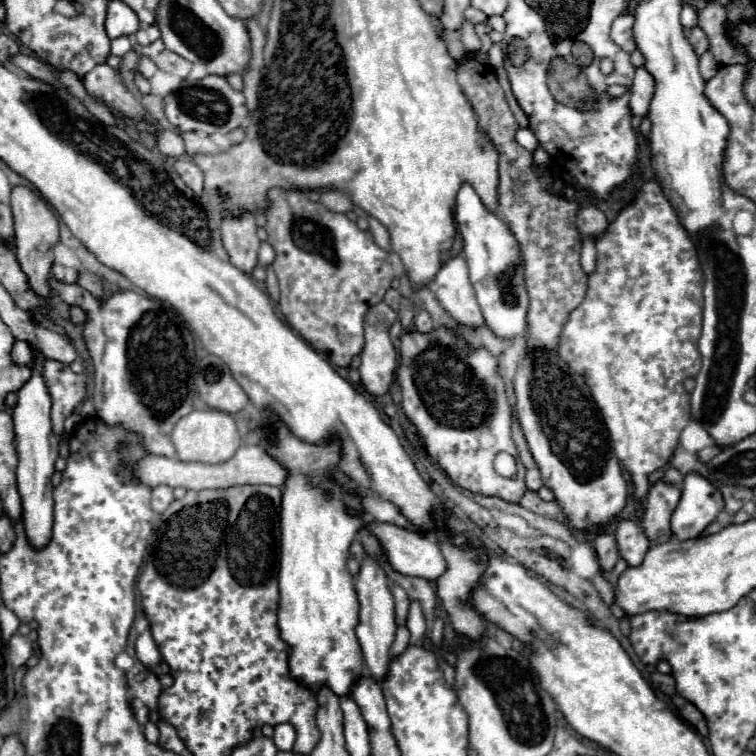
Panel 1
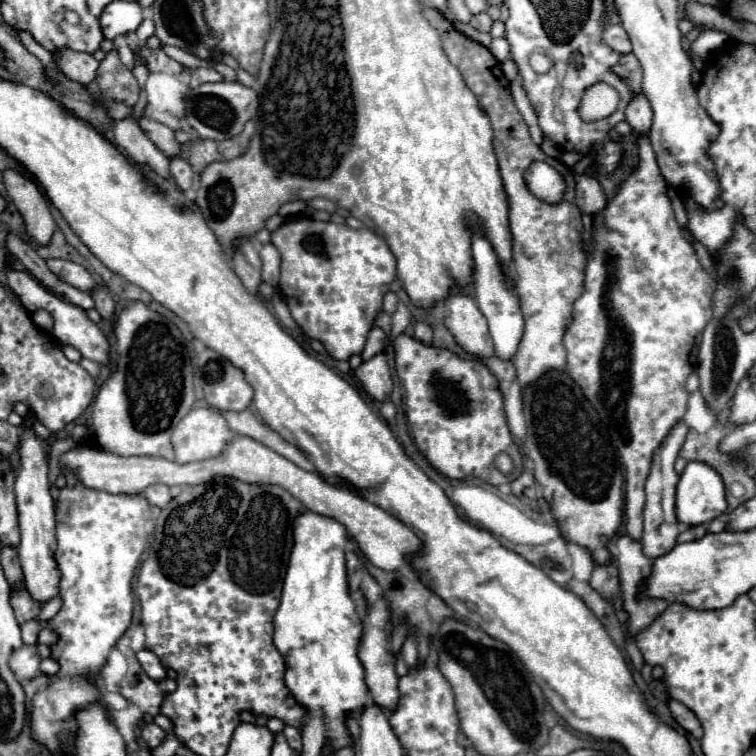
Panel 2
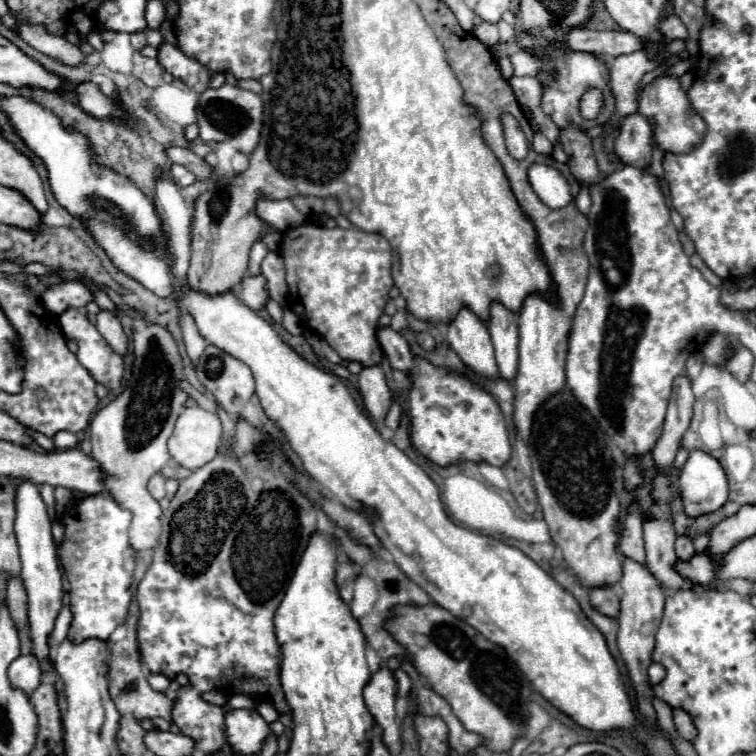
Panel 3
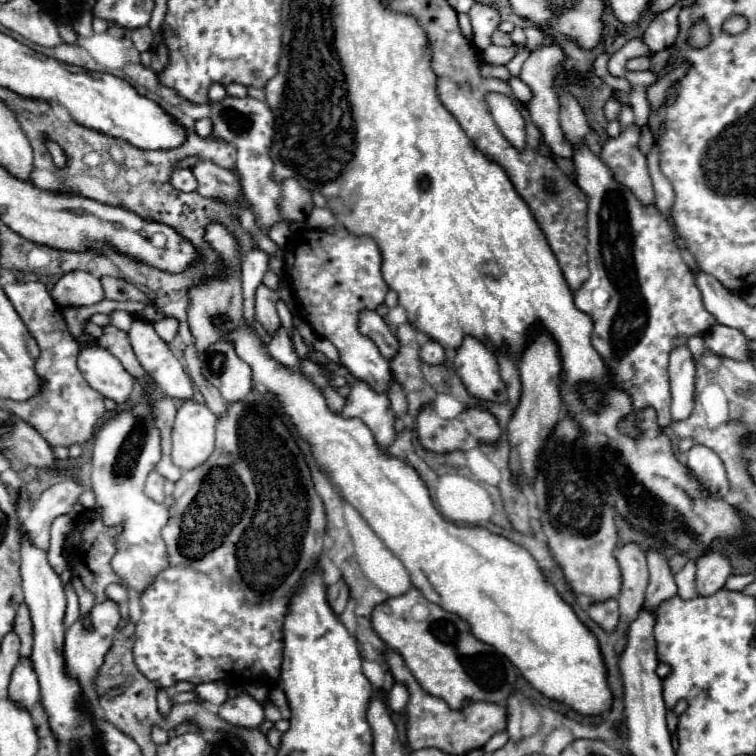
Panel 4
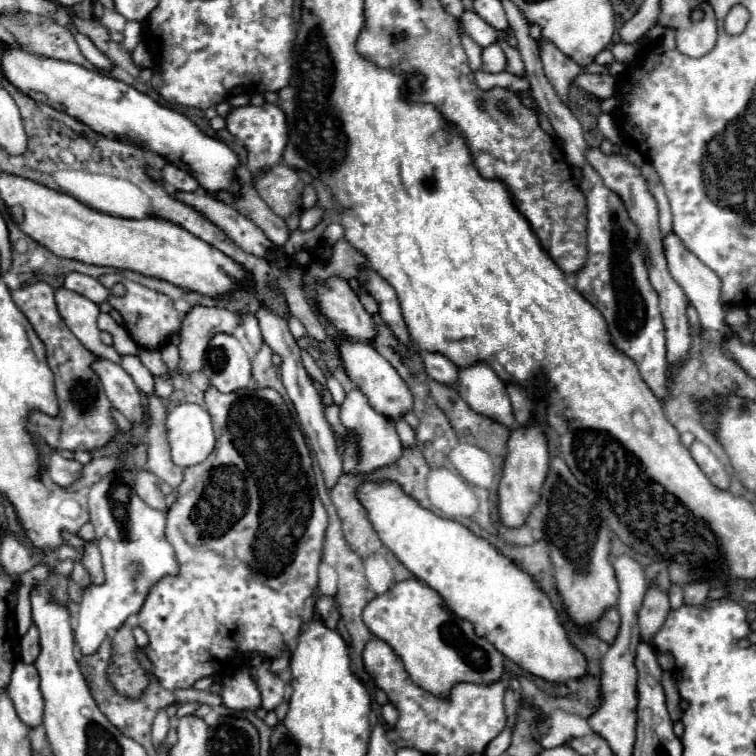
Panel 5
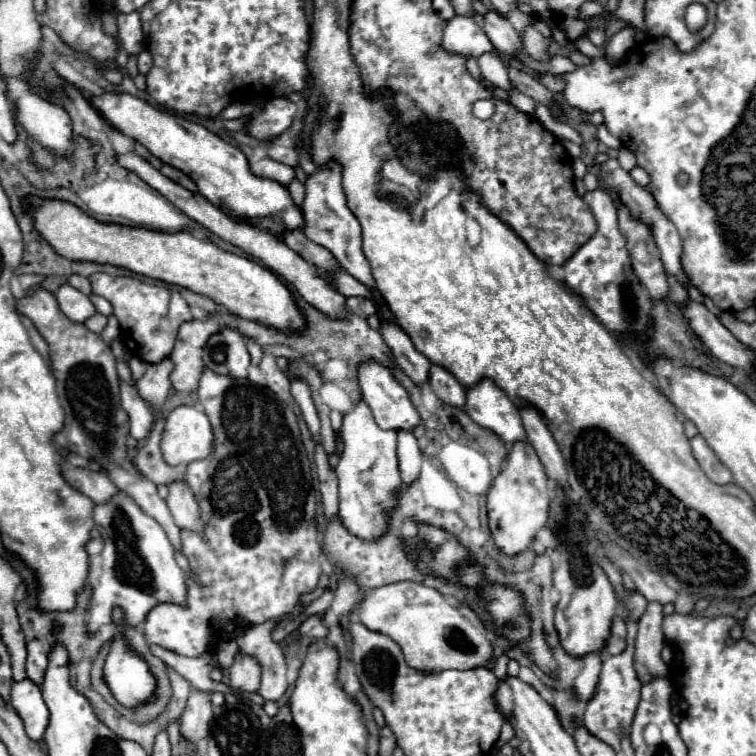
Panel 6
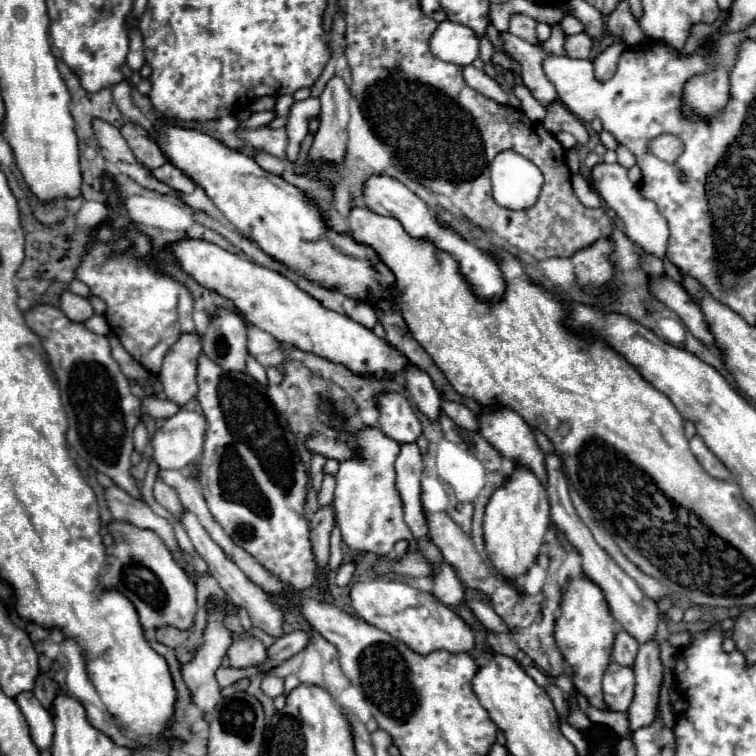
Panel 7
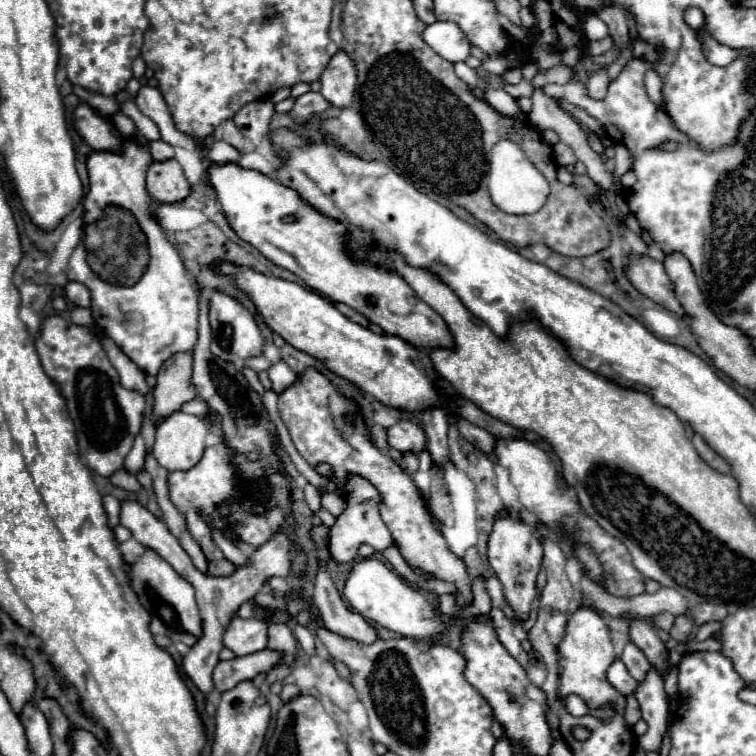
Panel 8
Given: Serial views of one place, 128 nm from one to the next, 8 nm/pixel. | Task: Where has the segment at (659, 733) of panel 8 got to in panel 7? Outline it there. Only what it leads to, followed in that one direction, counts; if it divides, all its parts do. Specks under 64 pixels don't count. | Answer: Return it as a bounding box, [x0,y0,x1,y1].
[628,640,664,732]

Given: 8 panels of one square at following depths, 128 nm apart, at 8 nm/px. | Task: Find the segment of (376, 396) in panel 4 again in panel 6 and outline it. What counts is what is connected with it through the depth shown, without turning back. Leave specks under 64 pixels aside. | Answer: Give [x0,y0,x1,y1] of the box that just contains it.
[336,400,400,538]

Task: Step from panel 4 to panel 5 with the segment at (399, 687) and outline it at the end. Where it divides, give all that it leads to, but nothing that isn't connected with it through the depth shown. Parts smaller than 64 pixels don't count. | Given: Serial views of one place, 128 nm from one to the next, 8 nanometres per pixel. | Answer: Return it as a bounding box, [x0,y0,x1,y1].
[382,702,398,728]

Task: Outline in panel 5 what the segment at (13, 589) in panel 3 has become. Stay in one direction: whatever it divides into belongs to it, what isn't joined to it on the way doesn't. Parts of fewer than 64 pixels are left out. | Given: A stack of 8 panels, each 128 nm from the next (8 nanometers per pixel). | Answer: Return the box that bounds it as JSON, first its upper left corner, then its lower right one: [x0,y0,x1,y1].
[20,624,40,664]

